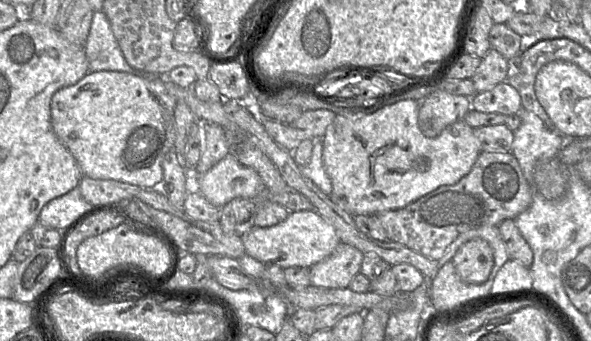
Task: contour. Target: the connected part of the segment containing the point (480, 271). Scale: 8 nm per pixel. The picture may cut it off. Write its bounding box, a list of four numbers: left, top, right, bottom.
[451,238,494,285]

